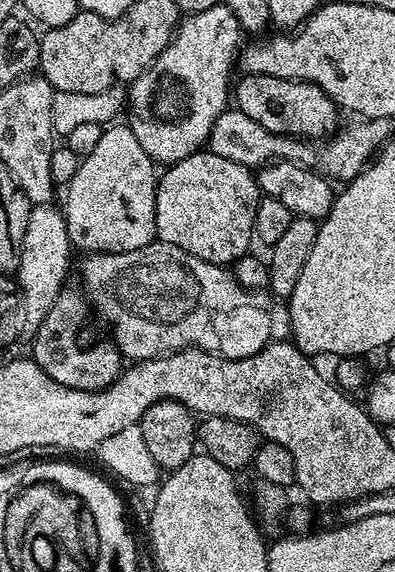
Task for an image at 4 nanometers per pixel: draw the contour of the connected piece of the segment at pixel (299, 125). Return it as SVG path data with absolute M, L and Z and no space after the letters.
M243 74L240 77L233 84L234 107L249 114L257 126L265 126L265 130L273 134L302 138L307 142L322 141L336 131L337 105L317 85L304 80L273 78L269 74Z

